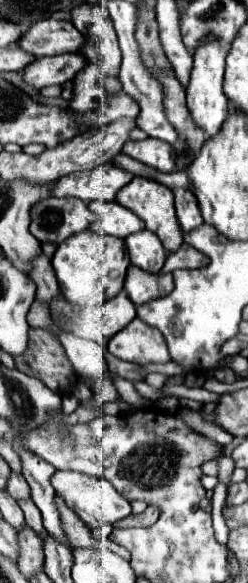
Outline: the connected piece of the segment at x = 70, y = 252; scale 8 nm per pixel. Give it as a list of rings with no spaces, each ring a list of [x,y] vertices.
[[[93,230],[79,232],[57,246],[57,252],[51,260],[61,292],[71,304],[93,306],[109,298],[115,298],[123,290],[129,254],[125,250],[125,240],[113,238],[109,234],[97,234]]]

